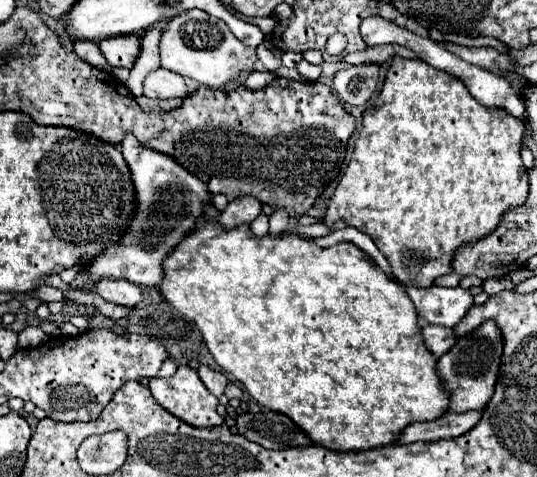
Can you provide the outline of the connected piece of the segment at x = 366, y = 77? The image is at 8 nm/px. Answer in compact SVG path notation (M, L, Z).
M359 64L337 72L333 84L341 102L351 106L365 106L377 88L377 78L377 64Z

